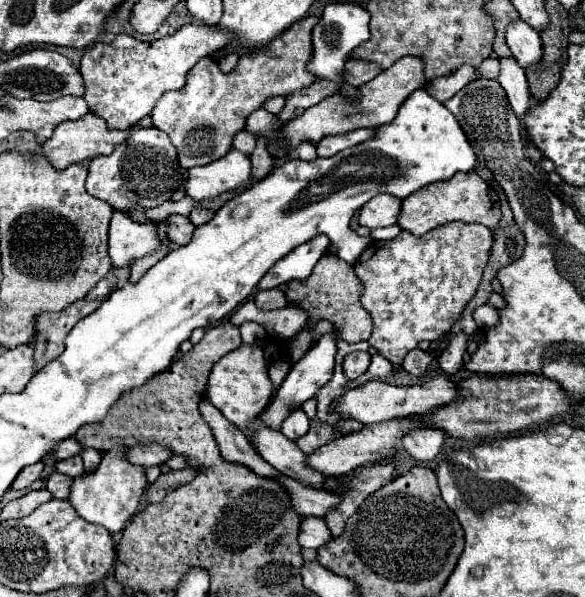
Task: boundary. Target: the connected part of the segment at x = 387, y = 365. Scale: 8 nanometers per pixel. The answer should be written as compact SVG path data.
M375 353L373 359L371 359L371 367L367 369L367 373L359 377L359 379L351 380L345 386L345 391L351 390L363 383L366 383L370 379L385 379L392 375L393 365L383 355Z

